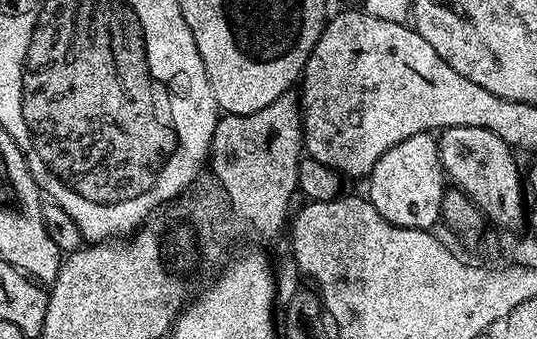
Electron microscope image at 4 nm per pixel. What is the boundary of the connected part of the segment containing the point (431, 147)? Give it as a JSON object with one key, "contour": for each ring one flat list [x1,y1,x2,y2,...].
{"contour":[[426,132,407,136,407,140,395,144,395,148,383,152,383,156,375,160,375,168,371,168,367,179,367,197,383,220,403,228,432,231,433,225,441,222,441,197,446,184,437,138]]}

